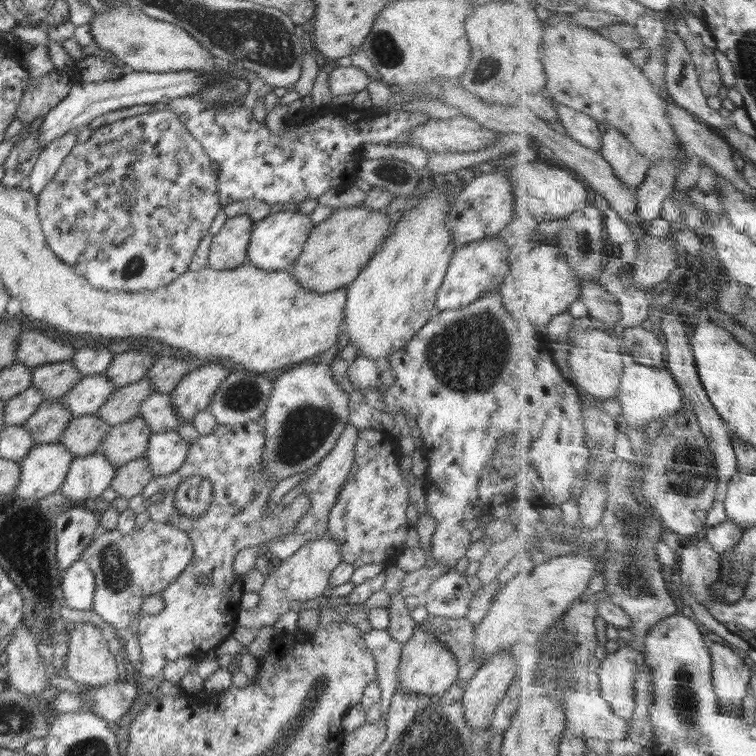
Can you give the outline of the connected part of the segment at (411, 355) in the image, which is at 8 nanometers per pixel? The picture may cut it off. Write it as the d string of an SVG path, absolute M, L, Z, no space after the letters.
M498 291L488 293L484 295L484 298L479 298L468 306L456 310L438 311L402 348L396 349L396 352L389 356L389 363L389 368L394 370L393 374L396 377L394 385L390 390L379 385L379 388L382 388L384 407L388 411L387 417L394 418L396 412L406 413L416 421L418 428L422 432L423 445L420 449L429 463L424 477L426 510L428 515L436 521L437 527L434 536L431 538L431 556L438 565L456 566L456 562L465 556L466 550L471 545L471 534L462 527L462 524L465 521L485 516L495 510L498 504L509 508L515 518L525 520L528 524L537 527L548 523L559 506L574 497L573 488L576 481L585 472L592 459L587 444L589 432L586 430L586 424L584 424L584 412L586 412L587 406L580 398L577 386L570 384L564 378L560 366L554 361L552 348L550 348L544 336L543 329L530 319L527 321L515 319L509 312L506 312L501 294Z

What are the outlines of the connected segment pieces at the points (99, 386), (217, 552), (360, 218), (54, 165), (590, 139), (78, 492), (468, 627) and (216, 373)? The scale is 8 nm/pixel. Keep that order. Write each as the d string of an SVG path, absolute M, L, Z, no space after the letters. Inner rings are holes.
M104 374L83 376L74 389L70 389L61 400L72 418L96 415L115 390Z
M250 422L242 426L216 426L212 434L199 435L194 444L188 446L186 461L180 469L172 474L164 476L153 476L150 482L144 487L141 495L146 502L160 490L164 490L165 498L161 502L148 503L147 512L150 514L150 521L158 524L168 524L182 530L190 537L193 546L193 555L190 564L180 573L180 576L172 584L169 584L162 592L162 598L166 605L156 615L141 615L138 621L137 639L140 648L140 658L135 666L135 679L143 683L150 683L152 677L160 674L168 662L180 657L196 659L206 658L210 651L214 651L236 628L237 614L240 609L240 597L242 596L243 582L239 574L234 571L232 562L239 550L258 546L269 542L278 535L288 535L296 529L298 521L308 513L311 500L308 495L302 493L293 498L289 503L272 505L271 515L262 519L264 511L270 500L270 493L274 490L276 483L269 483L267 476L261 473L262 457L264 457L265 430L264 422ZM189 476L201 476L210 481L213 488L213 501L210 508L196 520L186 519L180 515L173 506L174 493L183 478ZM200 577L206 578L205 582L198 582Z
M364 206L341 207L310 231L304 248L290 267L300 286L317 293L346 288L368 264L388 234L389 216Z
M80 129L76 131L68 131L66 134L57 136L54 140L50 141L39 154L36 164L33 166L30 175L30 188L29 192L32 192L34 196L37 196L46 188L46 184L52 181L52 177L59 171L60 166L64 162L64 159L70 154L72 148L77 143L76 135Z
M556 101L559 121L565 127L566 134L578 142L602 152L605 133L600 130L600 122L591 114L580 112L563 102Z
M100 453L90 456L76 456L70 463L64 484L58 493L62 493L72 502L76 500L96 499L108 488L115 475L106 456Z
M429 615L424 624L429 633L447 646L458 663L466 664L473 658L475 625L466 617L442 618Z
M204 362L200 363L197 369L191 368L185 374L170 394L172 406L182 423L192 424L198 412L207 411L218 386L222 385L224 379L233 371L221 364Z

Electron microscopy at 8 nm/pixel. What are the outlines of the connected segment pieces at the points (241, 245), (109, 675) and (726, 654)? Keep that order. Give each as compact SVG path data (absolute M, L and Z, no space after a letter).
M246 215L228 218L220 232L214 236L212 246L210 247L208 266L216 270L230 270L248 262L247 248L253 225L253 220Z
M76 623L71 630L64 674L77 683L101 687L118 682L121 671L115 655L108 651L107 635L96 623Z
M710 644L715 668L715 689L722 704L740 704L752 695L750 680L753 673L746 660L726 644Z

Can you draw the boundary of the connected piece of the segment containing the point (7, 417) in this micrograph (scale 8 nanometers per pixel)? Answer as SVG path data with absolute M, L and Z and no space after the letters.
M28 388L4 404L4 426L24 425L45 398L38 388Z

